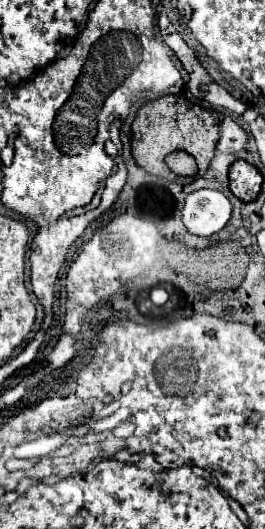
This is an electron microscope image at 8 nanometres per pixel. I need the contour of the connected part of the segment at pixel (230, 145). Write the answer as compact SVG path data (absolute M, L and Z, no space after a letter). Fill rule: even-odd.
M226 117L220 125L220 139L218 139L218 149L222 153L238 153L246 145L246 131L236 125L230 117Z

